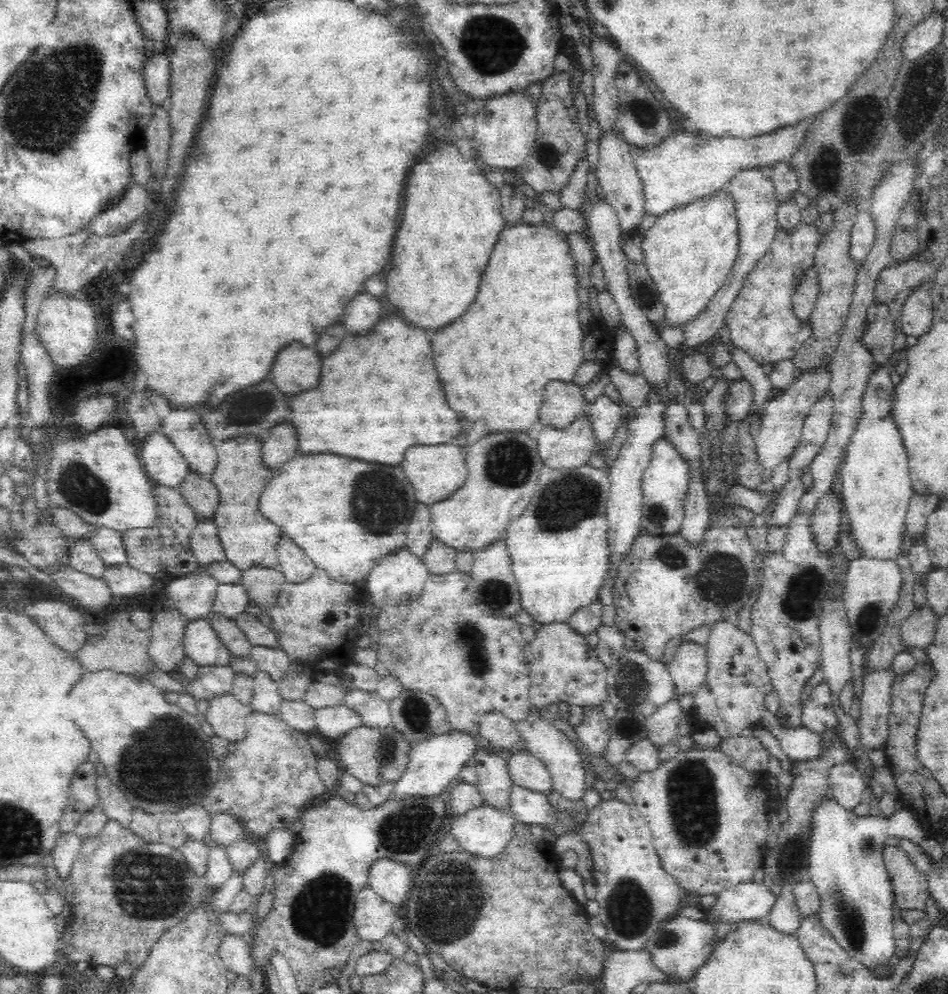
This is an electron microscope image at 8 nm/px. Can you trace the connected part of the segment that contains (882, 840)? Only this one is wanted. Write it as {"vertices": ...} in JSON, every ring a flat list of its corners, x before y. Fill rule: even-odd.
{"vertices":[[829,783,816,788,814,806,810,816,810,834,806,844,808,866,806,872,816,893,818,893,818,910,816,917,826,933,855,960,866,967,874,967,888,961,895,950,893,904,895,890,893,880,884,860,885,848,897,838,911,839,920,843,924,830,918,818,911,810,900,811,891,818,876,816,859,817,840,804,831,793]]}

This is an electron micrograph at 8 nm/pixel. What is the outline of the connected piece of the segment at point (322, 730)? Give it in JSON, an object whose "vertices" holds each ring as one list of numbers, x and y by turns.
{"vertices":[[344,705,314,709,314,729,319,736,339,737,360,726,360,716]]}

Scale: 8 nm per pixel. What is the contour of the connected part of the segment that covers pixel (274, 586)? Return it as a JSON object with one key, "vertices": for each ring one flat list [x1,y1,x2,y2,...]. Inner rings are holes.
{"vertices":[[252,567,241,571,239,584,249,601,265,611,273,608,286,582,277,569]]}

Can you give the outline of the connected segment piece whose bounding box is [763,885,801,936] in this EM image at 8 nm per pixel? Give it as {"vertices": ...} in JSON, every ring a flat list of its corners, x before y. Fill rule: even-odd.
{"vertices":[[784,885,780,896,775,898,770,910,764,916,764,923,772,927,772,931,783,936,795,936,801,922,798,911,792,899,790,888,792,885]]}

